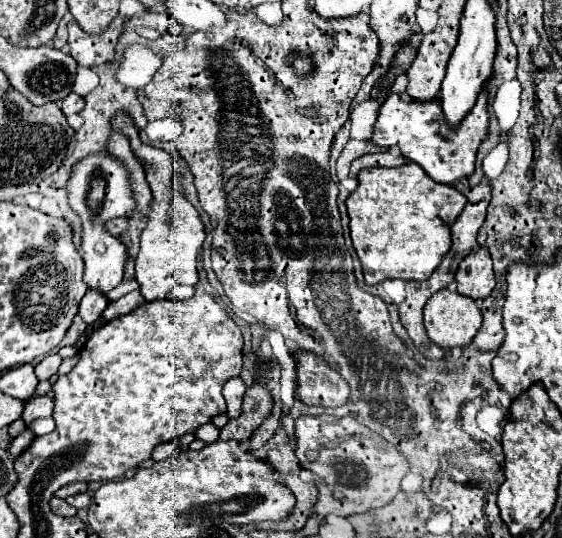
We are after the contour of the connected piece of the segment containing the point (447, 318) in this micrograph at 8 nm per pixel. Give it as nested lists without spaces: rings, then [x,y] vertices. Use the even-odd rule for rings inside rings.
[[[443,289],[437,295],[433,295],[423,309],[423,323],[427,337],[439,345],[441,349],[451,349],[451,347],[465,347],[473,341],[475,333],[481,327],[481,311],[477,309],[475,301],[471,297],[463,297],[457,291]]]

